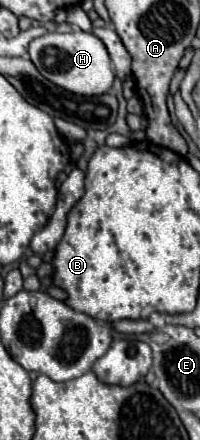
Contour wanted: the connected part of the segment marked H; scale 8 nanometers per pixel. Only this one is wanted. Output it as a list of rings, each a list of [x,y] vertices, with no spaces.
[[[70,31],[70,33],[46,33],[38,39],[34,39],[28,47],[30,59],[36,65],[36,69],[54,85],[76,93],[84,97],[104,95],[110,91],[114,83],[114,71],[112,61],[108,55],[106,45],[94,35],[86,31]]]

